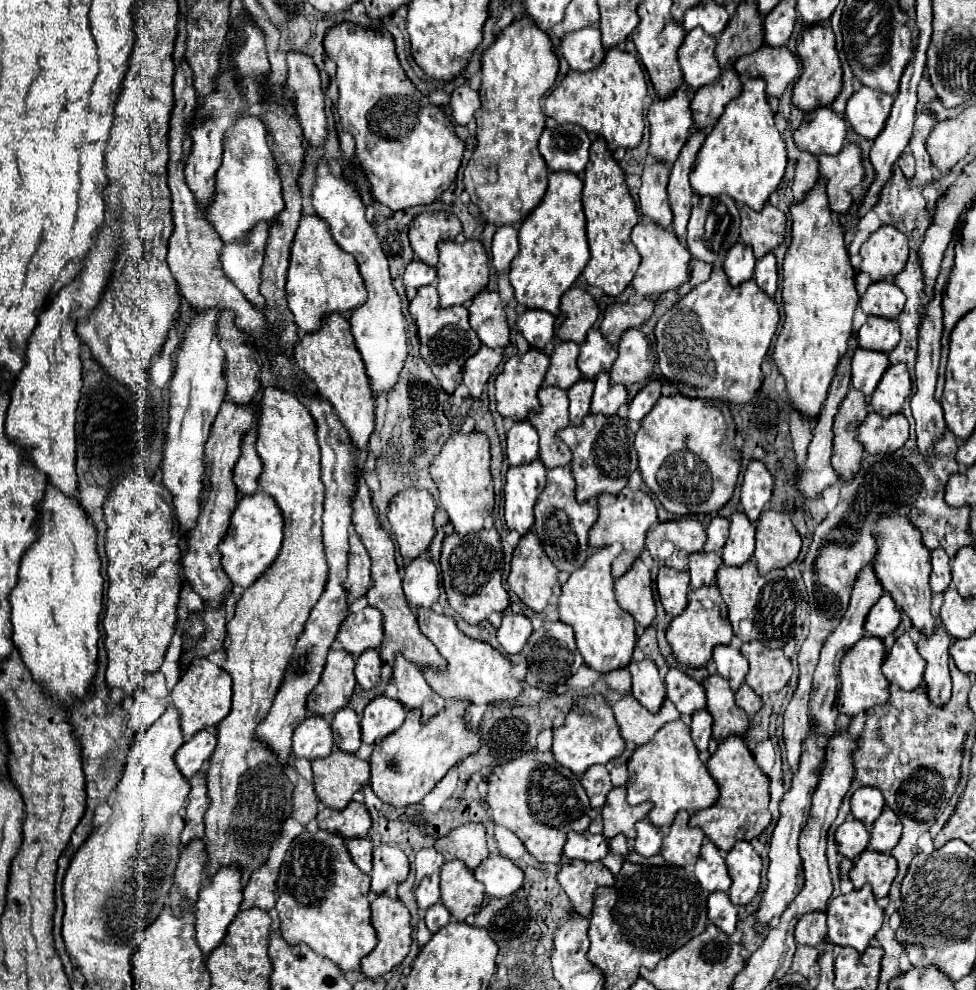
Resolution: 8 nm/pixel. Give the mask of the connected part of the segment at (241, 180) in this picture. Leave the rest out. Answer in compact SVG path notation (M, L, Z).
M242 114L224 132L224 154L218 170L214 204L208 210L208 222L220 234L222 242L240 240L258 222L270 222L284 210L282 186L266 142L266 128L258 116Z

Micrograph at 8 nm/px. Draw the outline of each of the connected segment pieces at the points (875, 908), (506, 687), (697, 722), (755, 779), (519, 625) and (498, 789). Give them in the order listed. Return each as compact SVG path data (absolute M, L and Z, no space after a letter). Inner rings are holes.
M862 886L860 890L852 890L850 894L840 894L838 898L832 898L826 916L828 916L828 938L832 940L832 944L852 946L858 952L864 952L868 948L870 940L876 936L884 922L884 910L876 904L870 886Z
M414 608L422 634L438 648L440 656L446 660L446 670L422 668L422 676L428 686L438 692L448 702L468 702L468 704L492 704L514 700L522 692L522 682L510 676L510 660L492 648L488 642L474 640L458 630L452 616L436 614L432 608Z
M700 710L692 714L692 724L690 724L690 736L694 740L694 746L698 750L708 748L708 740L712 738L712 716L708 710Z
M728 736L718 744L718 750L706 762L706 768L720 788L720 798L710 808L694 812L690 816L690 824L702 828L708 840L712 840L722 852L732 850L738 840L758 838L772 820L768 810L770 790L768 778L756 766L746 742L740 736Z
M506 612L502 616L502 626L498 628L498 642L508 654L522 652L524 644L532 634L532 624L524 614Z
M530 750L504 766L496 766L488 776L486 804L492 810L492 820L512 830L542 864L558 864L562 848L570 860L594 862L606 856L606 838L602 834L584 832L590 824L590 802L580 778L558 764L550 750ZM572 822L574 832L568 832L572 830Z

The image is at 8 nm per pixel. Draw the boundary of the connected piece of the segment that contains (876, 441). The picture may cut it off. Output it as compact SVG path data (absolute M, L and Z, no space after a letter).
M870 412L858 430L858 440L868 454L896 452L908 440L908 420L900 412L888 418Z

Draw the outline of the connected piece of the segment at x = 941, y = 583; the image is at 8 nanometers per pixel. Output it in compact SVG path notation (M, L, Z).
M944 550L932 552L932 574L930 574L930 590L932 594L942 594L950 586L950 564L948 554Z

